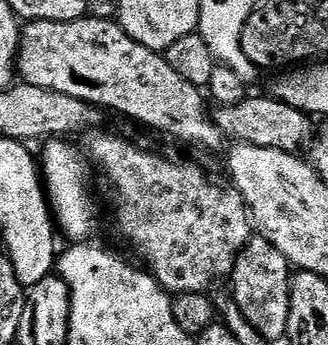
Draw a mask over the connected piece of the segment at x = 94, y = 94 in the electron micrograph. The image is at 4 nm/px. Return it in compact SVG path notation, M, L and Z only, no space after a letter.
M87 16L71 22L26 22L21 27L18 39L16 70L21 81L36 88L48 88L48 92L76 96L76 100L84 100L106 112L115 110L170 138L179 138L182 142L191 142L206 150L218 150L224 145L220 128L214 123L211 111L206 111L207 99L203 91L188 84L188 80L183 80L159 51L144 48L144 44L132 40L132 36L128 36L128 32L124 32L124 28L109 17Z

